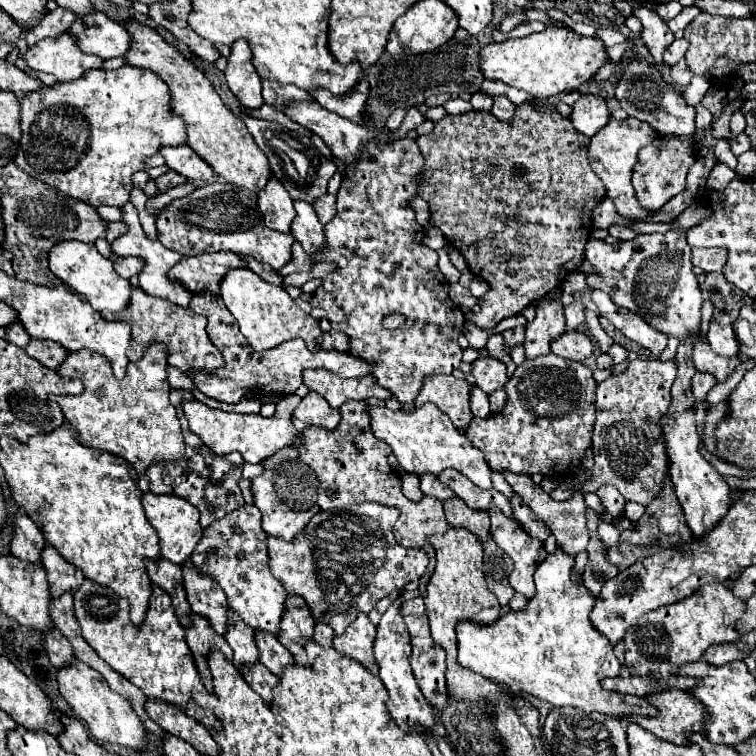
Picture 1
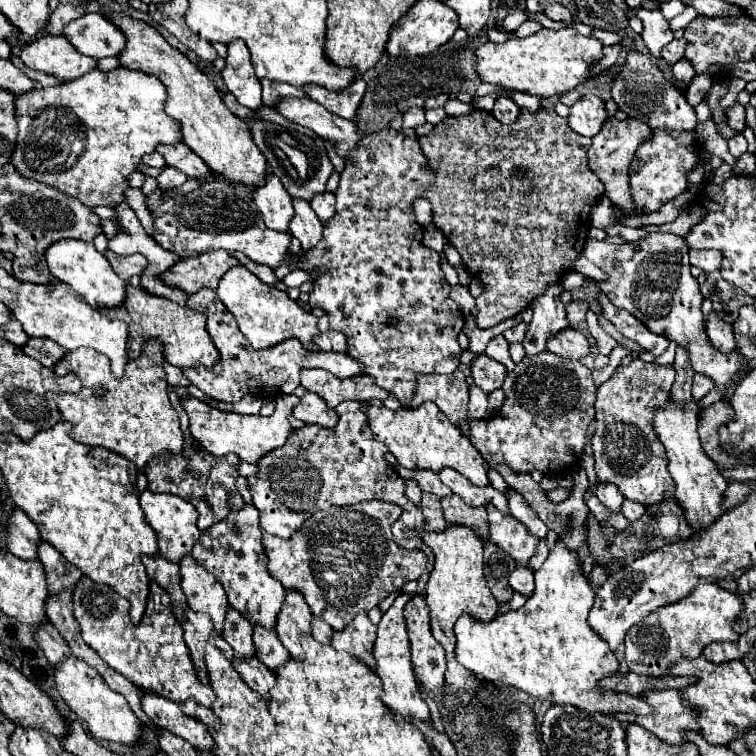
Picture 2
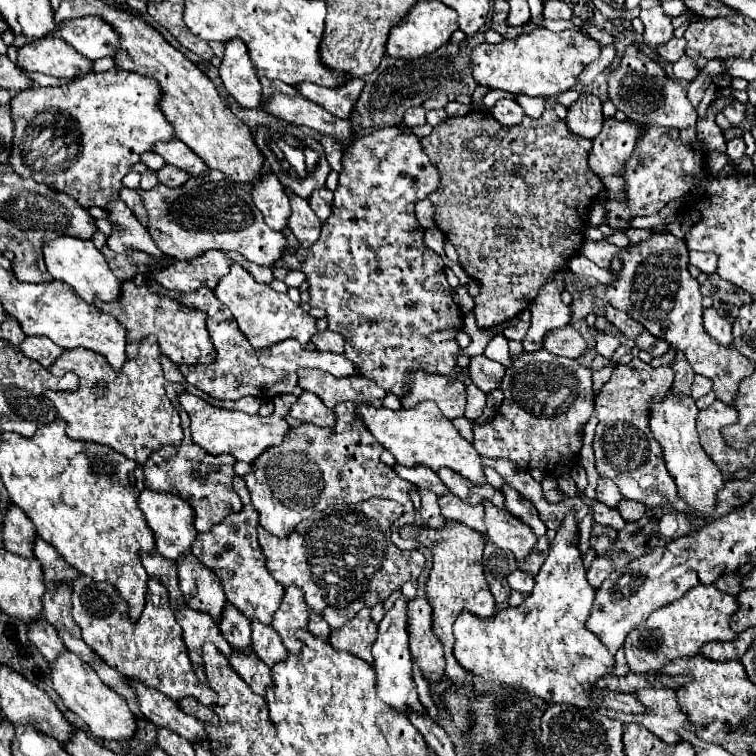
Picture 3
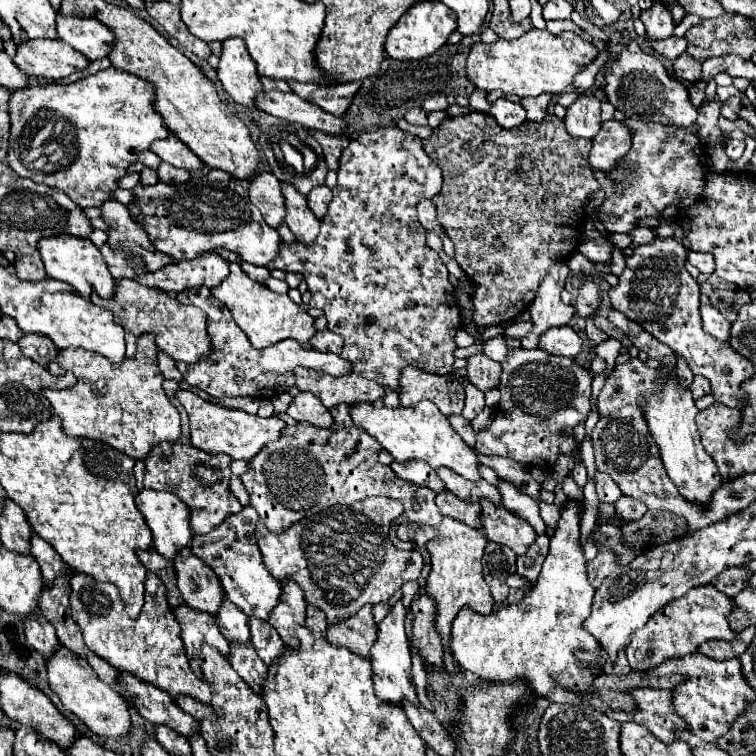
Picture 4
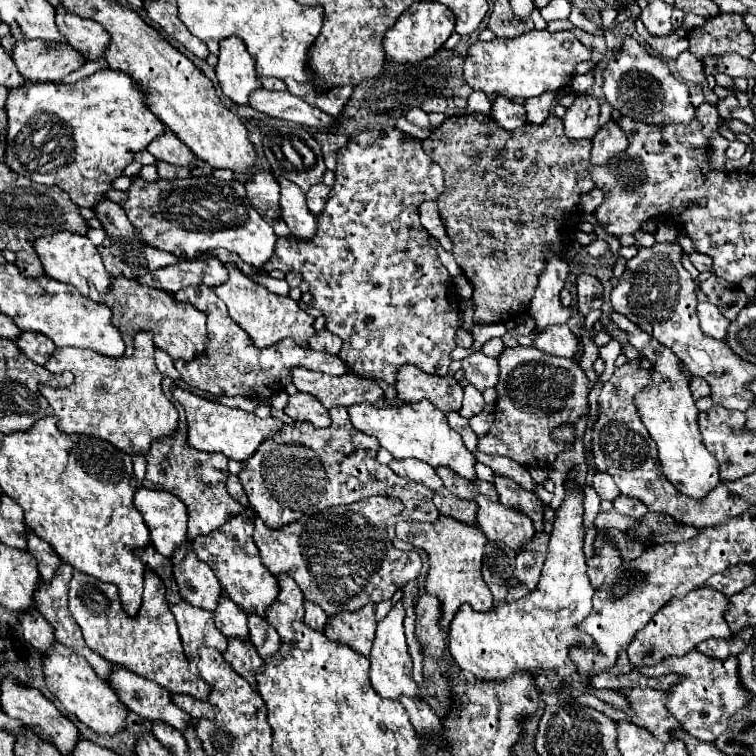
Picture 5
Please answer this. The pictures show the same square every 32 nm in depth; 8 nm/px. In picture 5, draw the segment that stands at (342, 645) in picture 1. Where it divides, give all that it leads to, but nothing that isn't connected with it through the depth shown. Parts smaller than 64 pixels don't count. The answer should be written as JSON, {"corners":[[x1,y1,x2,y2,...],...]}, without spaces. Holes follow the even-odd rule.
{"corners":[[366,604,356,612,338,614,328,620,324,634,330,638,330,642,338,642,344,646,350,646,354,652,368,656,370,654,370,642,374,640,376,630,376,618,374,618,374,604]]}

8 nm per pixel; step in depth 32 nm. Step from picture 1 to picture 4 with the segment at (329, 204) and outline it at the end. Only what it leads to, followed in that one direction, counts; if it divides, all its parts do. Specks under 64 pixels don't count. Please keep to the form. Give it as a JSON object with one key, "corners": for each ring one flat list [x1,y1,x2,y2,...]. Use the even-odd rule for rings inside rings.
{"corners":[[318,186,308,194,308,206,320,220,326,216,326,206,330,198,332,198,332,190,328,186]]}

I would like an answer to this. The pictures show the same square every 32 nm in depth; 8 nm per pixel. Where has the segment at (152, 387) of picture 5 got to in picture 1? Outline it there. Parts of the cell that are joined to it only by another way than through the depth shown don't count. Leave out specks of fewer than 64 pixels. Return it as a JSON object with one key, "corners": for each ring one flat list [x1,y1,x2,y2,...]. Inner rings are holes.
{"corners":[[152,344,144,358,140,362,128,364,128,372,124,380,118,380,112,370,110,362,102,358,100,354,94,354,92,350,80,350,72,352,66,362,58,368,58,374,62,378,72,378,72,380,82,380,84,392,80,396,60,396,56,402,60,404,66,422,80,434,78,438,86,442,86,446,110,452,114,456,122,456,128,464,138,474,146,474,148,466,152,462,176,462,184,454,184,436,182,428,176,416,176,408,170,404,168,394,170,394,170,384,168,384,168,350,162,344]]}

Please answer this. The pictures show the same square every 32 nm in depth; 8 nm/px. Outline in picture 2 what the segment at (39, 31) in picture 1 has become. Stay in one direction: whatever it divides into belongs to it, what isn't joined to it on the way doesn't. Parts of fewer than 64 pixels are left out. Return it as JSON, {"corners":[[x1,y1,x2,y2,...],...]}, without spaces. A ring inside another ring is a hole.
{"corners":[[88,2,86,8,74,8,70,4,60,4,52,14,50,14,50,26,38,34,42,36,58,36,60,34,60,14,70,14,68,18,80,18,84,12,102,12,106,14,116,26,122,28,126,34,126,48,118,56,124,68,134,68,134,70,144,70,148,74,154,74,162,80,162,84,168,90,168,100,166,100,166,112,174,120,182,124,182,134,184,134,184,144,190,146,202,160,212,168,212,172,220,174,222,178,234,182,234,184,244,184,252,190,258,186,264,186,266,182,266,158,260,152,260,148,254,144,252,134,246,126,244,120,234,116,226,104,222,102,220,94,216,92,214,84,208,80,206,74,202,74,182,52,172,48,156,28,134,20,126,14,112,14,102,10,96,2]]}

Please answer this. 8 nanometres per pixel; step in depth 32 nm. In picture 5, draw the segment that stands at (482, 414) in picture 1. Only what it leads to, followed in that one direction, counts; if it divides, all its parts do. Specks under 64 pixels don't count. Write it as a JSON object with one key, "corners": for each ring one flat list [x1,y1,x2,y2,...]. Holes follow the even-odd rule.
{"corners":[[468,384,468,386,464,388,464,402,462,402,462,410,460,410,460,414,462,414,464,418,472,418,472,416,480,414,482,408,484,408,482,392]]}

